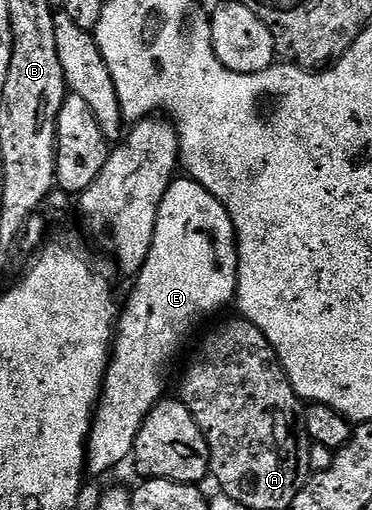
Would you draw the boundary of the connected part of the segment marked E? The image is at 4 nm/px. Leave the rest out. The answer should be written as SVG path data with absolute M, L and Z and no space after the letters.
M191 179L180 180L173 180L162 199L154 239L150 243L150 255L140 272L135 274L136 286L118 313L108 369L104 372L104 384L100 386L96 412L92 415L92 429L88 432L86 469L91 476L93 473L100 477L131 458L136 436L146 415L165 396L164 369L171 367L176 352L195 331L196 324L203 317L218 312L223 305L231 306L236 295L240 255L234 223L226 207L222 207L222 203L213 199L199 183Z

